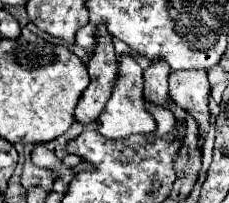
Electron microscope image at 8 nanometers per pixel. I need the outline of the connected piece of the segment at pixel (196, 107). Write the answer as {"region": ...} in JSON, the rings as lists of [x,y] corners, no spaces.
{"region":[[[189,69],[189,71],[171,71],[169,75],[169,93],[173,101],[193,119],[197,119],[197,129],[201,131],[203,149],[207,131],[209,131],[209,79],[205,69]]]}

